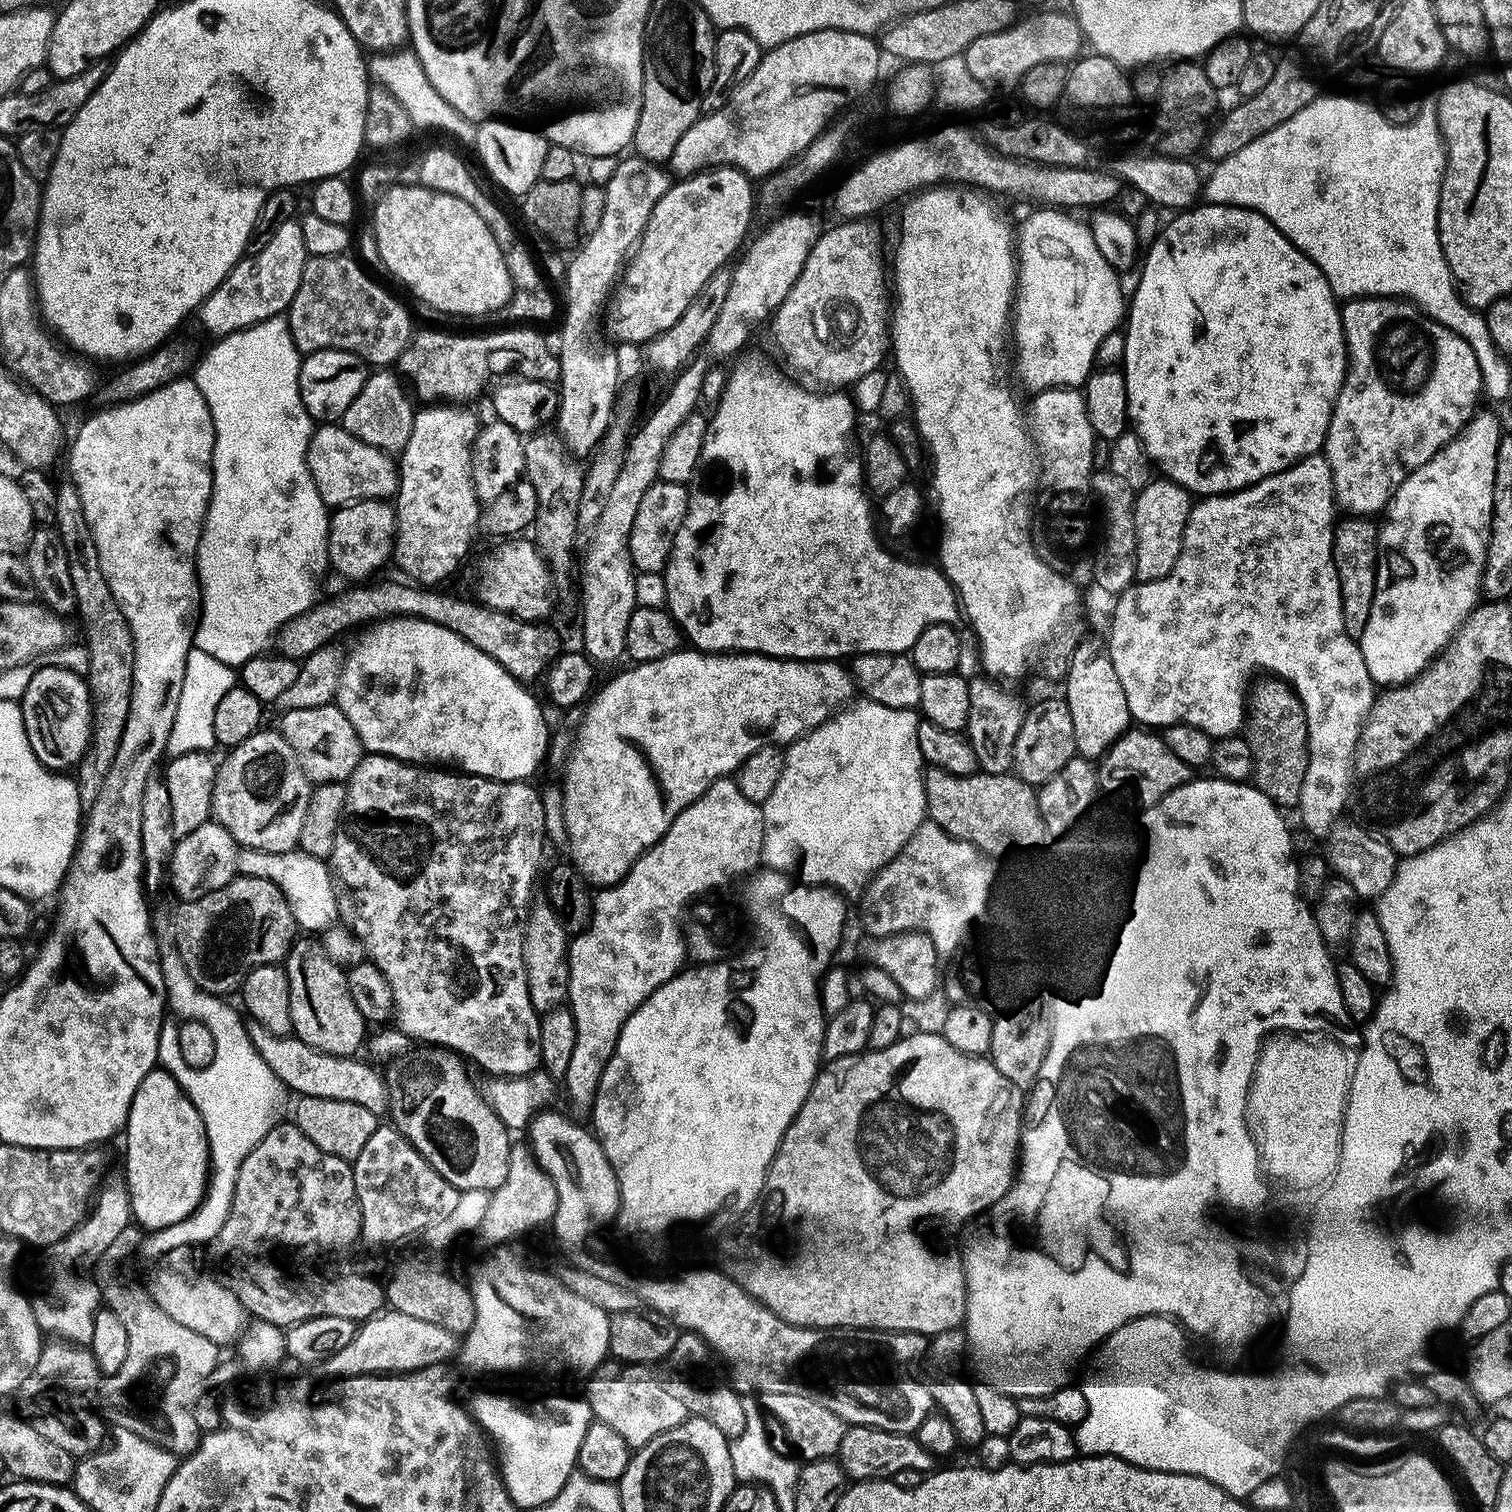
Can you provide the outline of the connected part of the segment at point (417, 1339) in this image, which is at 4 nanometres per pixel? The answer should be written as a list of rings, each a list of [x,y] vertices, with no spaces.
[[[403,1310],[396,1312],[381,1311],[379,1314],[363,1321],[357,1327],[354,1338],[342,1348],[338,1354],[325,1360],[323,1371],[329,1372],[329,1377],[343,1378],[346,1376],[374,1376],[377,1374],[403,1374],[416,1372],[419,1368],[435,1368],[449,1363],[448,1359],[458,1352],[457,1333],[446,1330],[442,1326],[434,1326],[434,1322],[426,1322],[422,1318],[414,1318]]]

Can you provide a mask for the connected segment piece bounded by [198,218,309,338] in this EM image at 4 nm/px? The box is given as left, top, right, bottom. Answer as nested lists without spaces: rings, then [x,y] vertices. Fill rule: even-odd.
[[[299,219],[282,222],[282,226],[274,230],[274,238],[270,238],[262,250],[245,255],[239,264],[232,267],[230,274],[226,274],[224,281],[204,299],[198,309],[201,326],[212,338],[219,338],[254,326],[271,316],[287,313],[302,282],[302,270],[308,258]]]

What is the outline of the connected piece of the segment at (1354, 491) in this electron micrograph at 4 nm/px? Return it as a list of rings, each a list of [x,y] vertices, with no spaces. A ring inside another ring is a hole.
[[[1362,296],[1359,300],[1343,301],[1340,309],[1340,317],[1344,323],[1344,341],[1348,347],[1348,372],[1344,376],[1344,385],[1336,399],[1336,405],[1332,411],[1332,420],[1328,424],[1328,433],[1324,439],[1322,455],[1328,460],[1333,471],[1333,484],[1336,487],[1336,502],[1345,513],[1353,516],[1375,517],[1375,512],[1383,513],[1388,503],[1396,495],[1398,486],[1408,477],[1408,473],[1418,470],[1434,454],[1444,449],[1445,444],[1451,442],[1465,424],[1472,419],[1477,411],[1476,403],[1482,396],[1482,377],[1478,358],[1474,358],[1474,350],[1458,334],[1454,334],[1446,326],[1442,326],[1437,320],[1432,320],[1426,313],[1421,312],[1411,300],[1401,300],[1390,296]]]

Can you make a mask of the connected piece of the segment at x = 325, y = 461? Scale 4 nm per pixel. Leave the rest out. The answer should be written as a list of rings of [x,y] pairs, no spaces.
[[[324,422],[308,443],[308,469],[325,504],[343,506],[357,500],[388,500],[397,495],[400,469],[397,461],[381,448],[354,438],[339,423]]]

